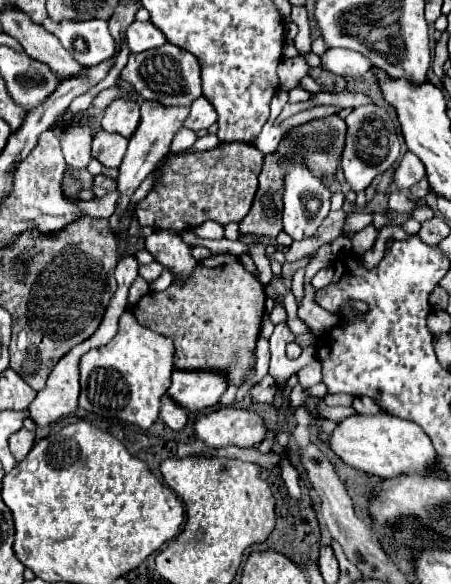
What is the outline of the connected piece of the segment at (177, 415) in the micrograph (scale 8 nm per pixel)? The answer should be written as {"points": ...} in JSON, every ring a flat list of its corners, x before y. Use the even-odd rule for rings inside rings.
{"points":[[167,393,161,397,161,411,159,411,159,421,165,423,167,427,181,431,187,423,187,413,185,409,181,409,181,405,177,405]]}

